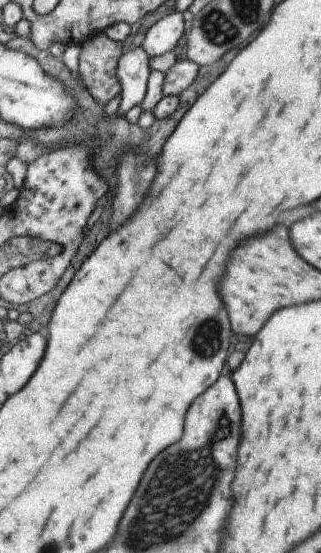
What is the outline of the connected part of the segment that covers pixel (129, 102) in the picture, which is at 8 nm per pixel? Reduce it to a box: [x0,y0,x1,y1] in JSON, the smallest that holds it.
[115,47,152,115]

